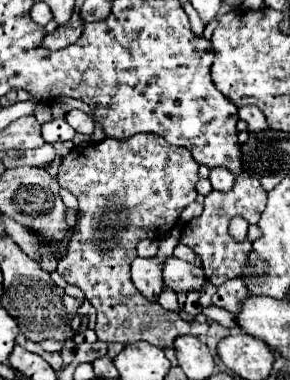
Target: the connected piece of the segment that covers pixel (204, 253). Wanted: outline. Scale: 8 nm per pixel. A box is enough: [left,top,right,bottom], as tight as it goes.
[183,175,267,287]

